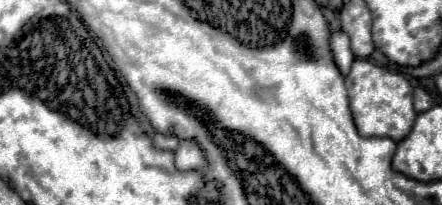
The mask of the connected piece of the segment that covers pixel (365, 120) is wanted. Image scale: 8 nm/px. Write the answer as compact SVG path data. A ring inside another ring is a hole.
M356 59L346 77L346 89L350 111L360 135L390 137L396 143L408 135L414 125L416 111L412 107L412 85L404 74L378 67L366 59Z

